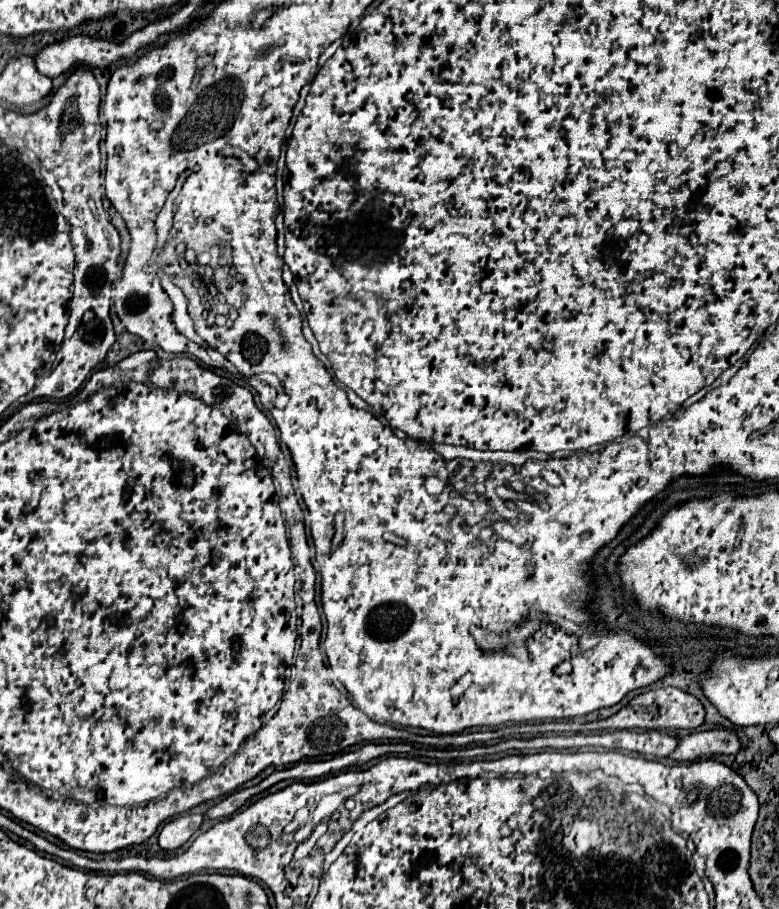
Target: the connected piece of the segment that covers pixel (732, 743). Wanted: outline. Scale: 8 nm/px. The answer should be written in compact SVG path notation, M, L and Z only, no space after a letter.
M707 730L683 736L669 758L679 762L693 762L701 756L713 754L737 754L741 748L739 738L729 730Z

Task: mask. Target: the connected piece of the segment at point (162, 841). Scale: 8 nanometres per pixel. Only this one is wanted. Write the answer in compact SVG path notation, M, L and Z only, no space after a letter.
M183 814L171 822L167 822L159 834L159 846L163 850L177 850L185 844L185 840L189 840L193 836L195 830L199 830L201 826L201 818L205 816L197 816L197 814Z

